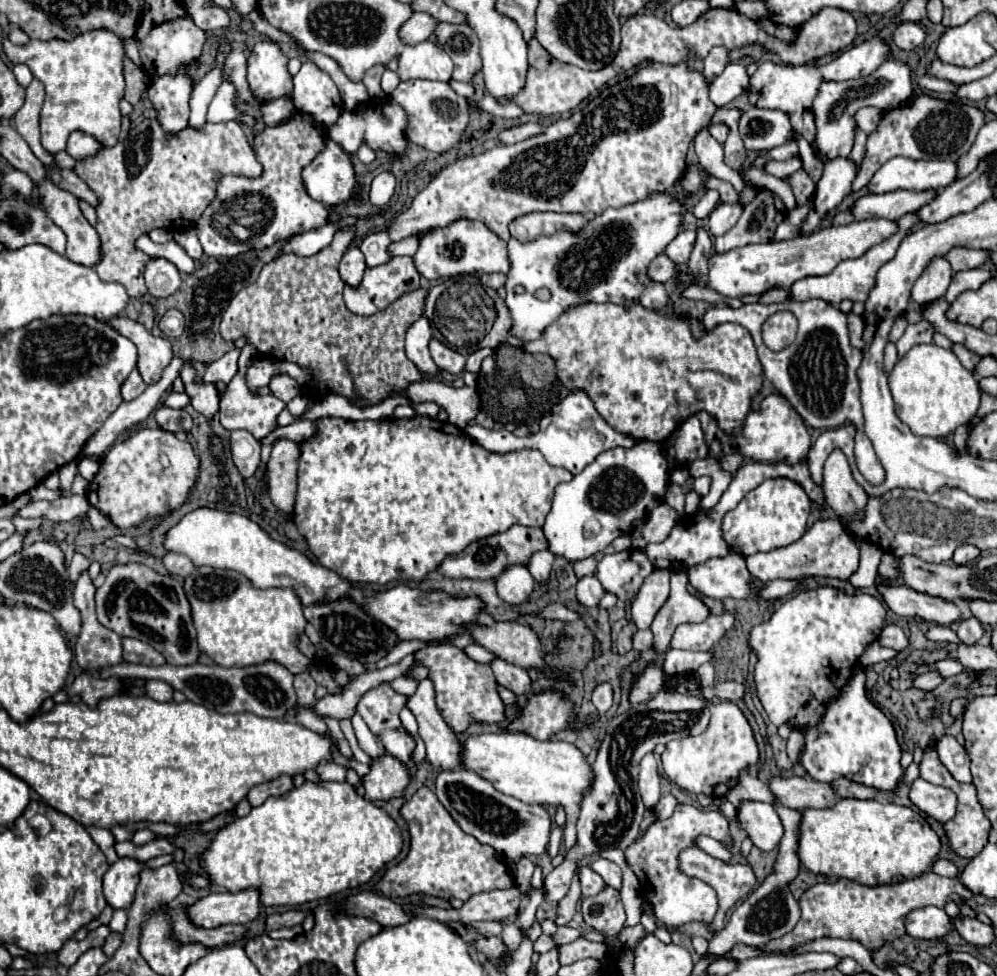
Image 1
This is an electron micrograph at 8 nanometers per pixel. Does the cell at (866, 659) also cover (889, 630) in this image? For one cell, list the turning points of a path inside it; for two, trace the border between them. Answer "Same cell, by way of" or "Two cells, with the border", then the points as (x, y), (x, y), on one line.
Two cells, with the border (878, 640), (882, 645), (884, 645), (884, 647), (896, 649), (896, 651), (899, 651), (901, 654)

